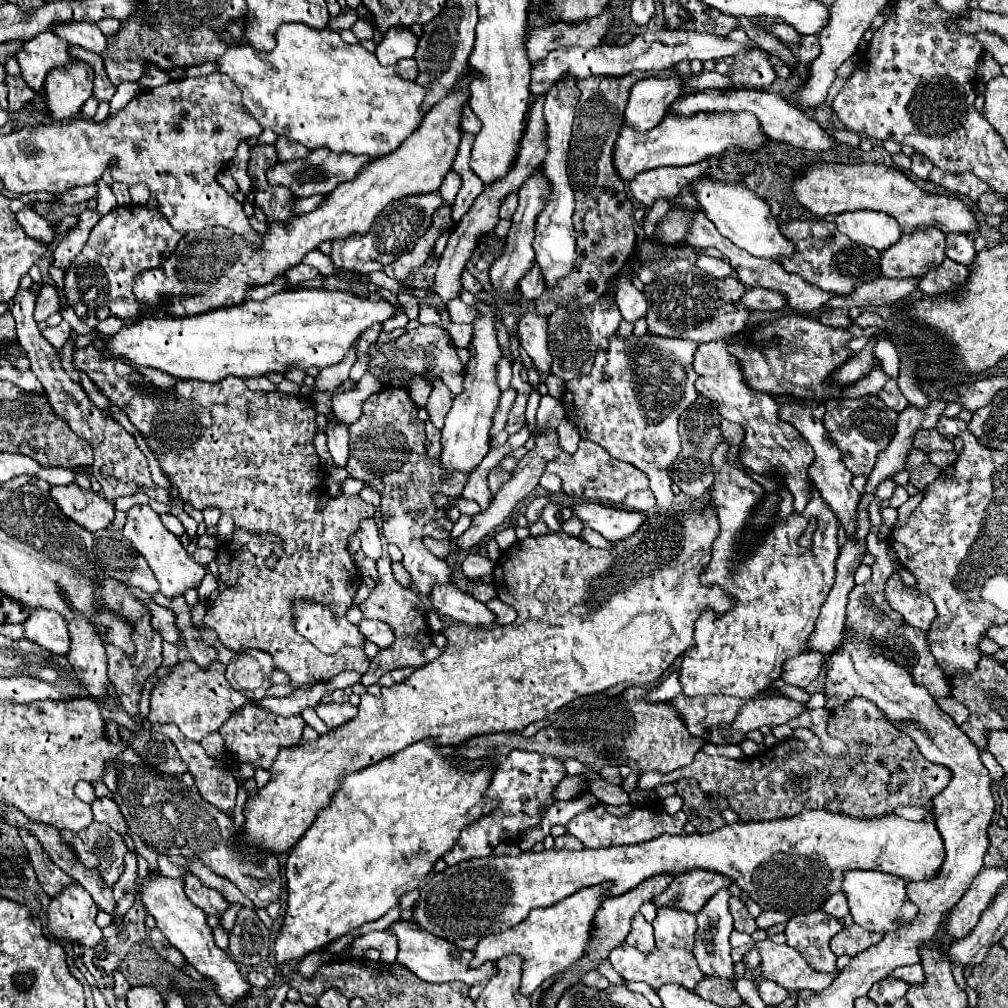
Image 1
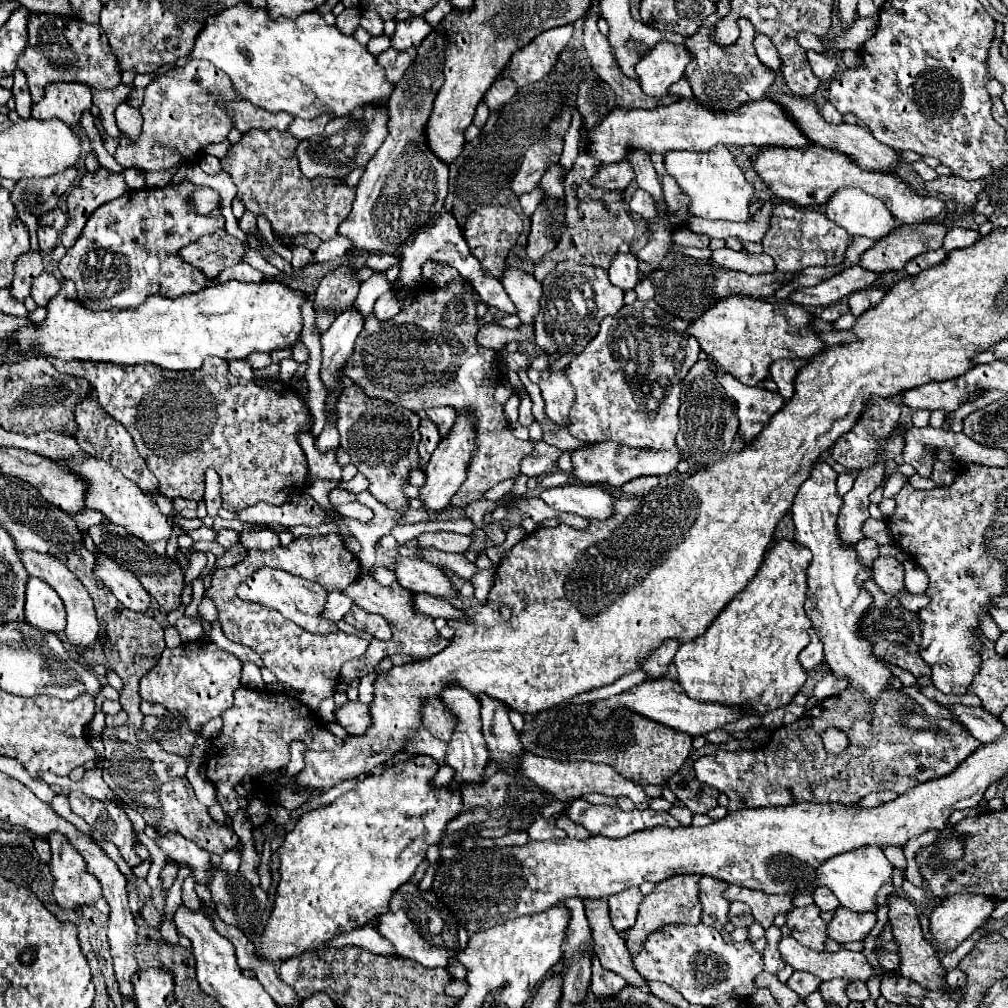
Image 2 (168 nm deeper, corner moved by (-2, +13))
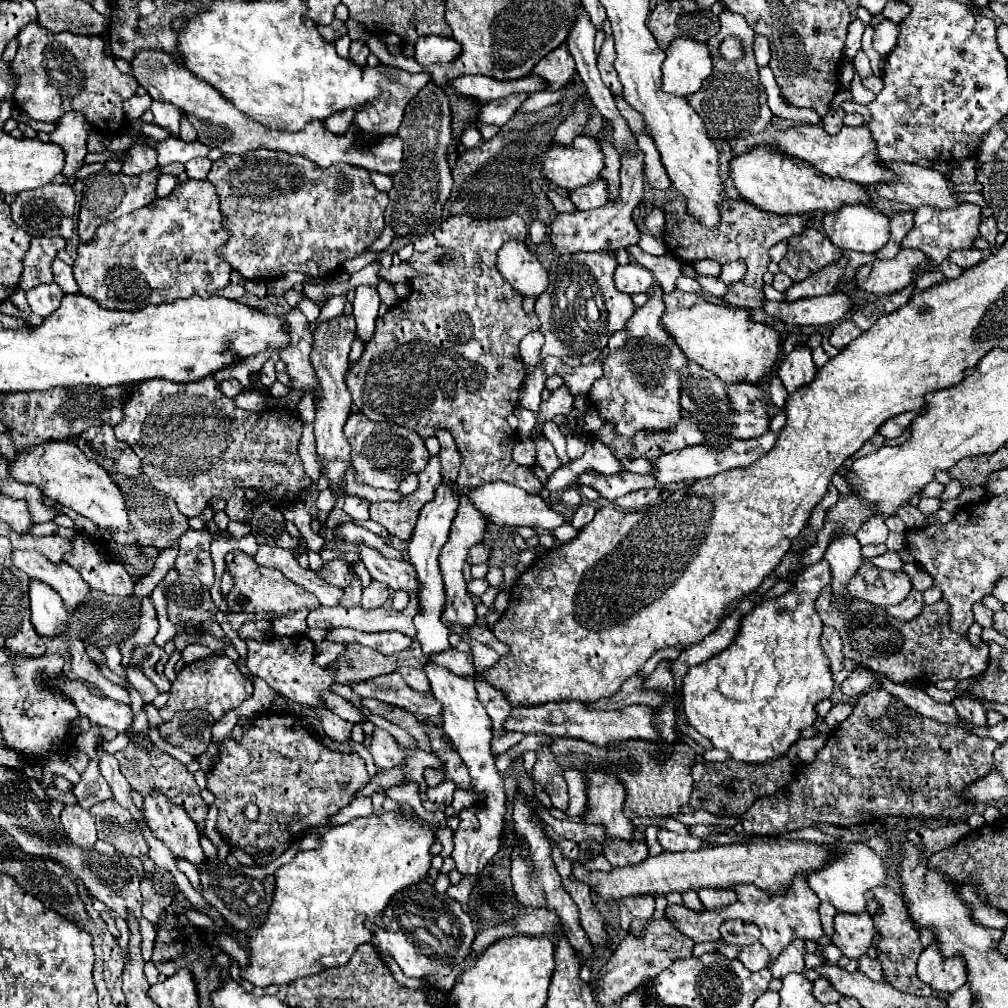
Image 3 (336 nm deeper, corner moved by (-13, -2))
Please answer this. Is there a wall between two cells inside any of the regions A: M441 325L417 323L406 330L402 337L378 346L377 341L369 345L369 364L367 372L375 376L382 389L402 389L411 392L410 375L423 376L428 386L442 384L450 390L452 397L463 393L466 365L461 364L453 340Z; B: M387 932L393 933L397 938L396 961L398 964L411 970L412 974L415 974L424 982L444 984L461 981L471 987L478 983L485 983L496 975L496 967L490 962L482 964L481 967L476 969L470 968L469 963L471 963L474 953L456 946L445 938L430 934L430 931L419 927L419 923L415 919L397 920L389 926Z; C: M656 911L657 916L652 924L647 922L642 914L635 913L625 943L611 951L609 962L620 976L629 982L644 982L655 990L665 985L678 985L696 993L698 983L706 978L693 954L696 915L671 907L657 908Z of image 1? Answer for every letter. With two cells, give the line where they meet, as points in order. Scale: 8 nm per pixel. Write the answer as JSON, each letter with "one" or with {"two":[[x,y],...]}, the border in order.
{"A":"one","B":"one","C":{"two":[[652,924],[654,943],[650,950],[643,952],[625,943]]}}

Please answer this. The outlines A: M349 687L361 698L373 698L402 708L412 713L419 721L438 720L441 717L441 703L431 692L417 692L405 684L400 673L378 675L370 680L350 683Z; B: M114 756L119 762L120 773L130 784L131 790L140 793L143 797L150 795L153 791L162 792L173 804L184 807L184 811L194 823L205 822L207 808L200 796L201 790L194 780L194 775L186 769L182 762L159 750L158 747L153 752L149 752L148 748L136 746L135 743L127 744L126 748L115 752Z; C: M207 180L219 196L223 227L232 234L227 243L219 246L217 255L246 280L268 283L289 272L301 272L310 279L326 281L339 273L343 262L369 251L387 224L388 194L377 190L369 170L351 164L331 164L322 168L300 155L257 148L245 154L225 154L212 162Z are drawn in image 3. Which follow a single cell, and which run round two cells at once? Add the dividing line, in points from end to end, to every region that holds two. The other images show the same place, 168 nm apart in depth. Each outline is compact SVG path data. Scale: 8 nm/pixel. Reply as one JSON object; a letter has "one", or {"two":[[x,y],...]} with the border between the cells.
{"A":"one","B":"one","C":"one"}

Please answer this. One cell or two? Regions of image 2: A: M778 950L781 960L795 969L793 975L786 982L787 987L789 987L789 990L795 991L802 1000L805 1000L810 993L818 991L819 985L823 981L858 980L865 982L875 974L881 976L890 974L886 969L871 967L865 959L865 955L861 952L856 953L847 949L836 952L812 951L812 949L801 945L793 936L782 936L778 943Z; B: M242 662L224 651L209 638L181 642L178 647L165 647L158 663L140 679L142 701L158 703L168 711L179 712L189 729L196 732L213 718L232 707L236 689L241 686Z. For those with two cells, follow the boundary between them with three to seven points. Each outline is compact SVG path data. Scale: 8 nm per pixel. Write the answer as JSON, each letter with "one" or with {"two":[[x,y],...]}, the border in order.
{"A":{"two":[[795,971],[809,972],[821,981]]},"B":"one"}

